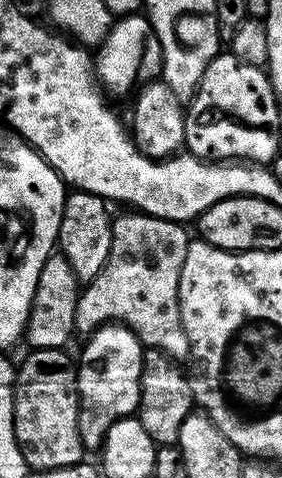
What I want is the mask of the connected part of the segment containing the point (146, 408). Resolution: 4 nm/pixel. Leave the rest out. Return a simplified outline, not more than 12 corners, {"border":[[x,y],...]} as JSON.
{"border":[[141,356],[135,415],[154,443],[176,444],[194,411],[186,368]]}

